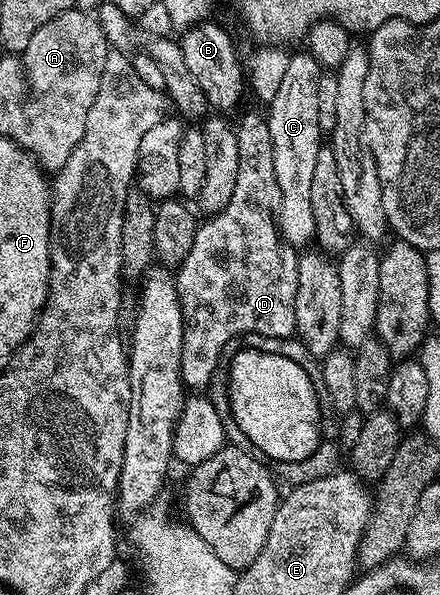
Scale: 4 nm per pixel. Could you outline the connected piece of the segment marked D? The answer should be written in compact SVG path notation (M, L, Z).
M245 113L241 122L236 122L237 138L239 139L239 175L235 179L235 192L218 213L206 216L200 222L195 231L195 243L191 243L191 251L183 259L183 263L176 270L175 280L177 283L177 298L181 300L181 314L183 315L183 351L181 352L181 380L190 390L201 391L205 385L208 386L213 379L216 363L220 351L229 340L236 337L244 338L245 333L258 333L261 337L293 337L297 332L295 323L295 291L297 290L297 263L291 256L285 257L287 246L281 229L277 225L277 217L281 213L281 196L279 195L279 179L275 179L275 151L271 143L271 131L268 120L257 113Z

